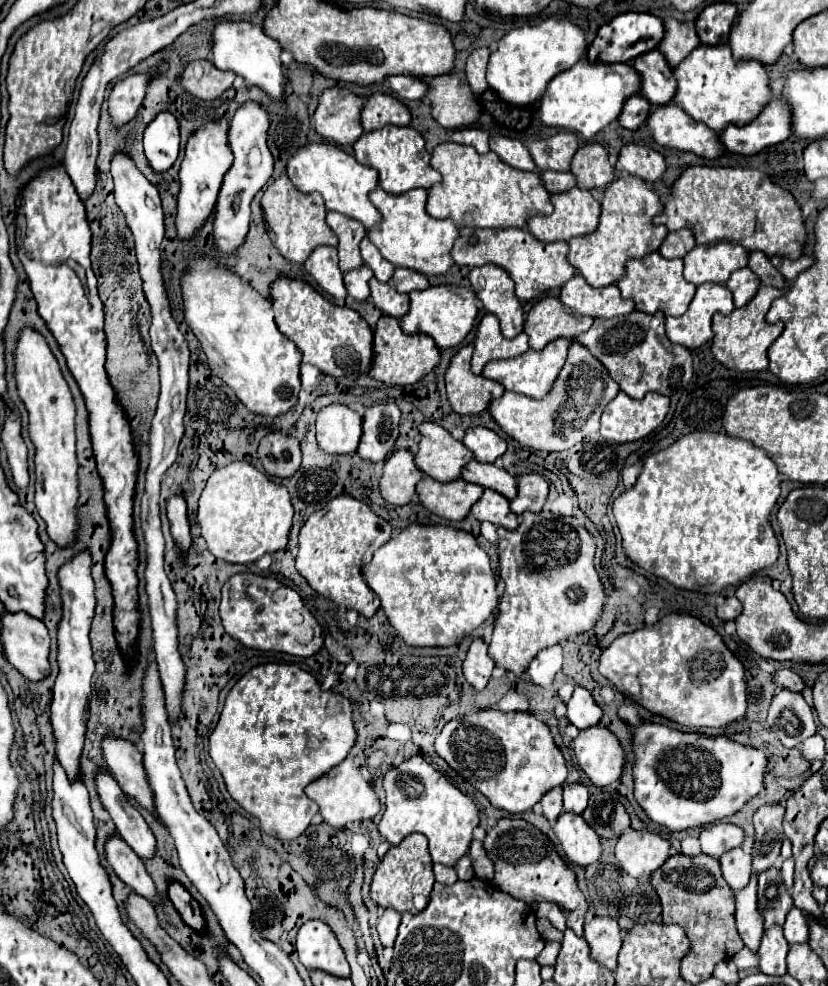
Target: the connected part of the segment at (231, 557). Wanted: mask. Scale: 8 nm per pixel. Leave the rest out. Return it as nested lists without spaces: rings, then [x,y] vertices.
[[[237,460],[225,468],[215,470],[199,498],[197,522],[201,536],[215,558],[249,564],[259,560],[263,554],[285,548],[291,530],[293,506],[285,486],[271,482],[249,462]]]

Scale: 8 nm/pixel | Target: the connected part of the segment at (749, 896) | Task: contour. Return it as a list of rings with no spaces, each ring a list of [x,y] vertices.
[[[753,876],[751,882],[735,894],[735,920],[739,934],[745,942],[745,946],[755,952],[761,942],[763,930],[763,918],[757,912],[757,878]]]

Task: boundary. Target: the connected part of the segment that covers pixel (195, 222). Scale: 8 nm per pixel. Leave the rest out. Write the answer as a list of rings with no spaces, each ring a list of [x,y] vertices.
[[[227,120],[209,122],[209,124],[201,126],[187,142],[185,158],[183,158],[181,170],[179,170],[181,190],[177,194],[177,218],[175,218],[179,240],[193,238],[193,234],[197,234],[203,228],[203,224],[207,222],[207,218],[213,212],[223,176],[233,162],[233,156],[227,148],[227,130],[229,130]]]

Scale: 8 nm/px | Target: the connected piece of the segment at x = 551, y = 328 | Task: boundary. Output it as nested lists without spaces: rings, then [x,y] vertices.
[[[545,296],[527,314],[525,332],[529,334],[529,346],[533,350],[541,350],[553,338],[573,340],[575,336],[589,330],[591,324],[593,324],[593,318],[577,316],[569,312],[569,308],[565,308],[559,298]]]

